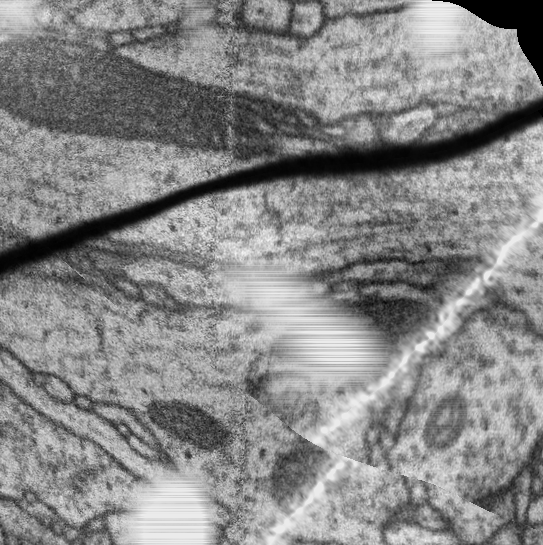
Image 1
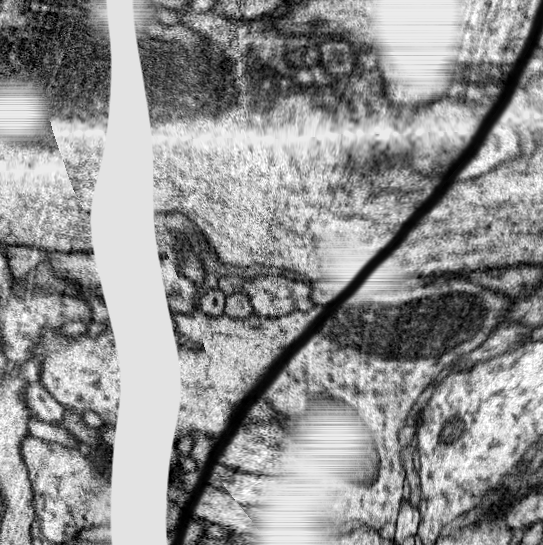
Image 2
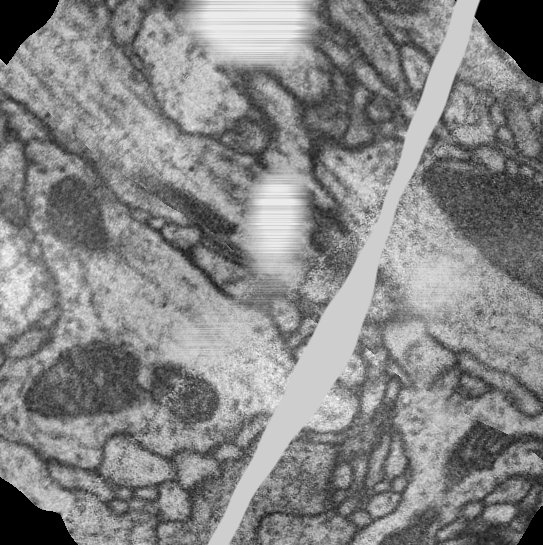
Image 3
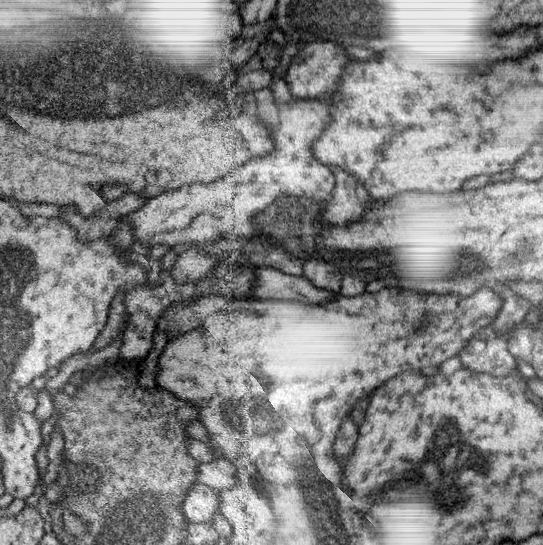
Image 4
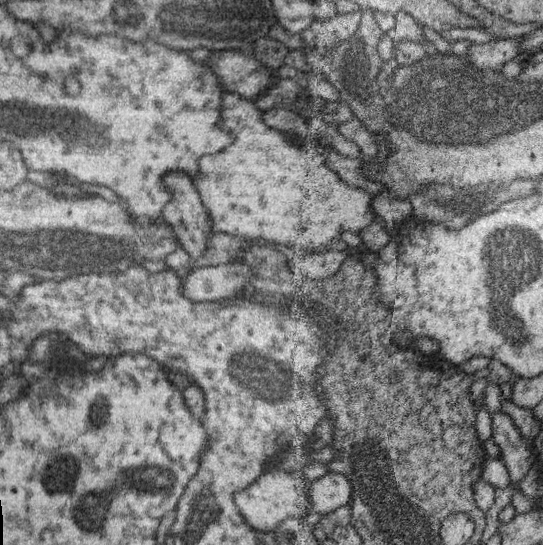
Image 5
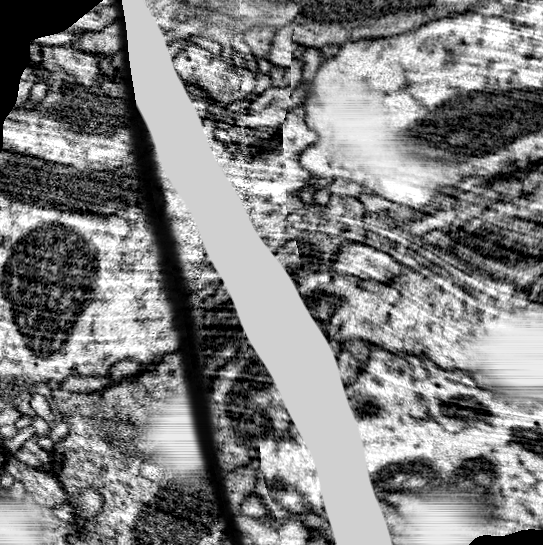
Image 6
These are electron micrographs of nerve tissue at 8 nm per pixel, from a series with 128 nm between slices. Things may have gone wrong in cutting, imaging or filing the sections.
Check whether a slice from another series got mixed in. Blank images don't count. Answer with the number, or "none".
none

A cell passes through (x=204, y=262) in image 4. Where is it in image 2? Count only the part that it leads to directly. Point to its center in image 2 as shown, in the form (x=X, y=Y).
(x=239, y=306)

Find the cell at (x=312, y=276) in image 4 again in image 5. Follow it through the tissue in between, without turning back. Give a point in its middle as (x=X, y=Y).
(x=189, y=220)

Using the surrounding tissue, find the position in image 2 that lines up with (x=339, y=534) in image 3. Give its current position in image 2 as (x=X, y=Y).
(x=46, y=455)

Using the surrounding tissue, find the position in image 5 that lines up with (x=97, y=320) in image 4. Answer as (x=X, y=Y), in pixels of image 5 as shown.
(x=445, y=315)

